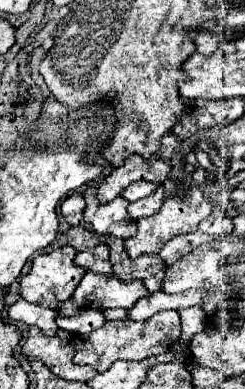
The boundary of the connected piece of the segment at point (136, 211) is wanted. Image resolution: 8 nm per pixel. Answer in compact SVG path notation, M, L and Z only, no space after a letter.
M159 185L149 197L143 197L143 199L139 199L135 203L129 203L127 211L129 211L129 215L133 219L143 219L143 217L149 217L155 211L159 211L161 203L163 203L163 187Z

